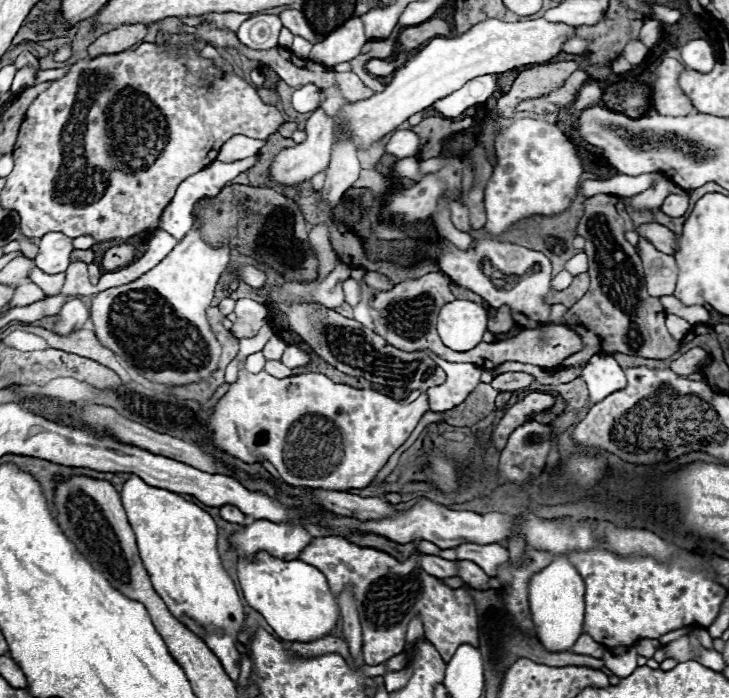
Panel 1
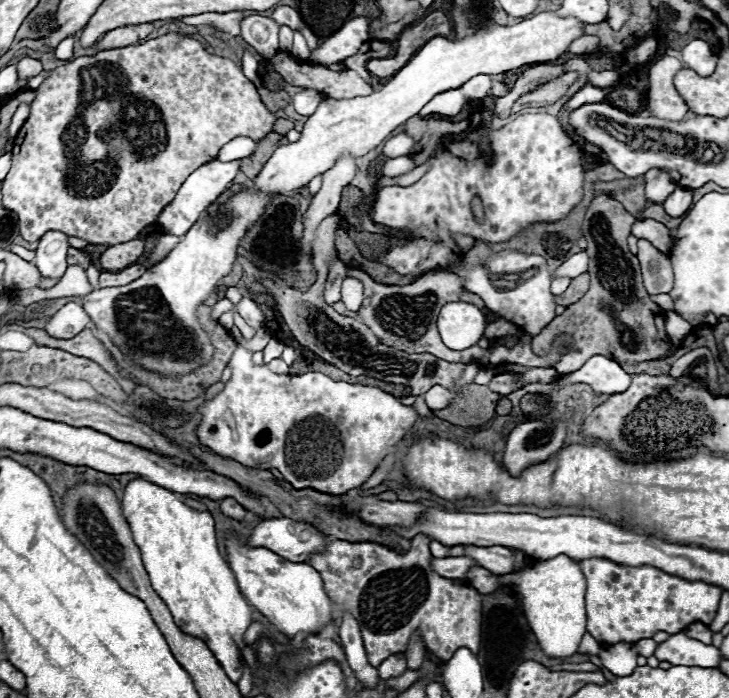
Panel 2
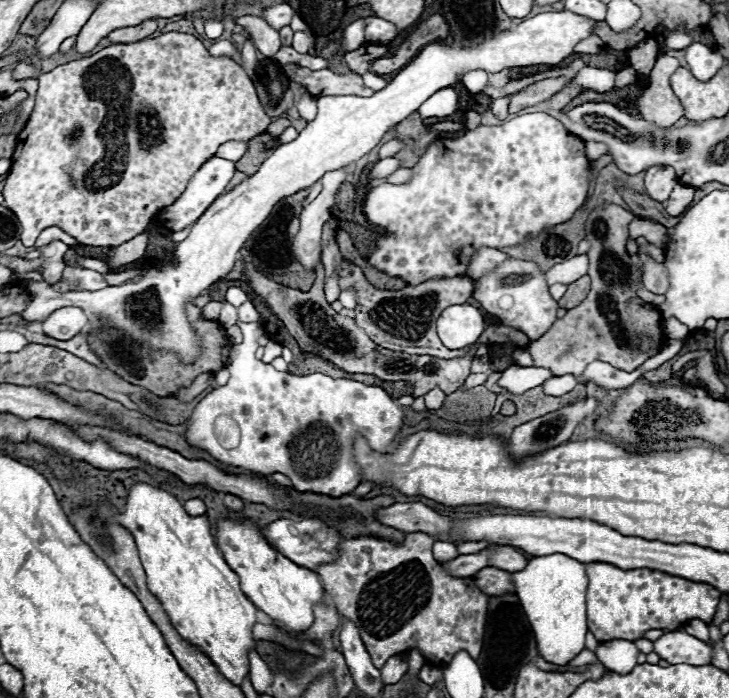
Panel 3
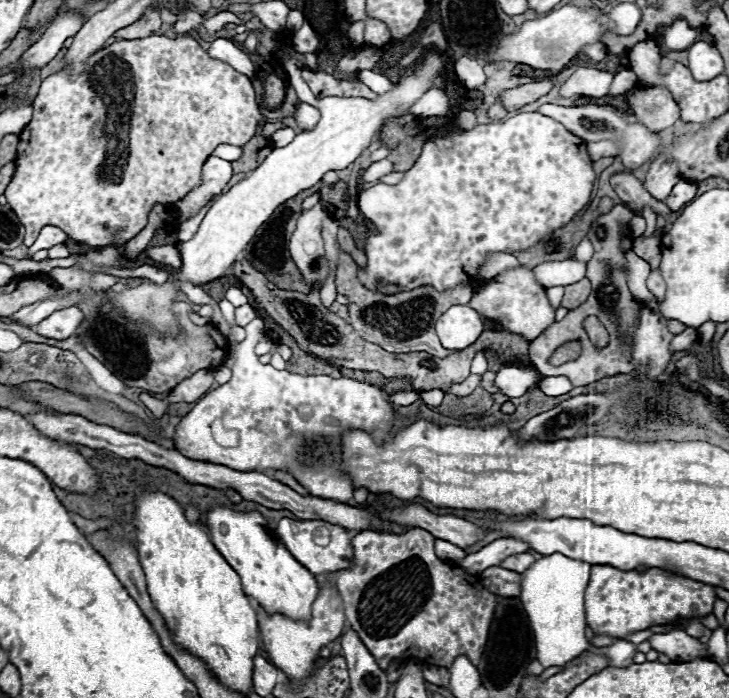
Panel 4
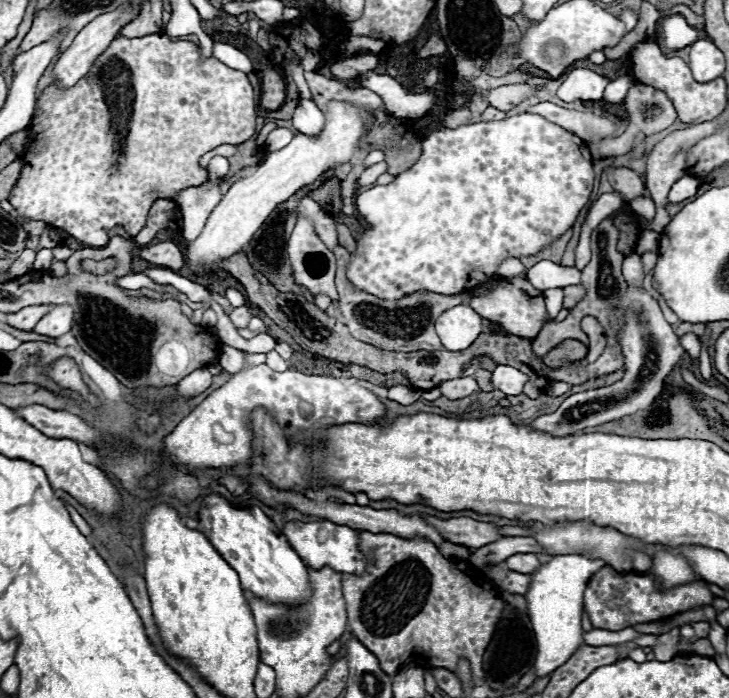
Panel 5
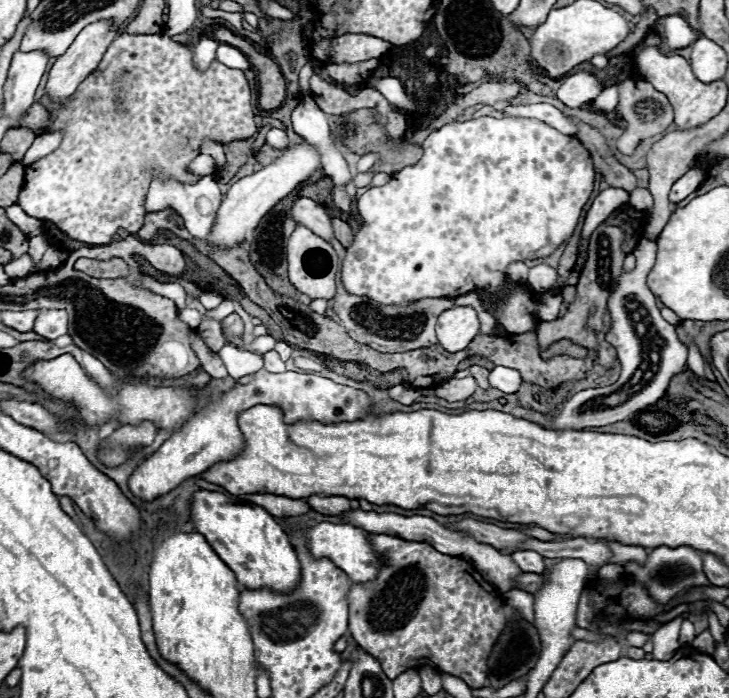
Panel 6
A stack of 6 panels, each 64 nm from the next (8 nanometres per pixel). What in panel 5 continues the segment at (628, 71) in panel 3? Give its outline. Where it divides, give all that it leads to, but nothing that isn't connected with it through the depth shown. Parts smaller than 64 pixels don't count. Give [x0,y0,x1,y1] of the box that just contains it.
[604,74,634,102]

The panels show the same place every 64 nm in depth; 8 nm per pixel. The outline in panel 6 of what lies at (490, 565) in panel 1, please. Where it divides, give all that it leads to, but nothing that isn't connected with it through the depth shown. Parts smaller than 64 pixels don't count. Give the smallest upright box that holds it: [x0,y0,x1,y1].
[512,550,544,574]

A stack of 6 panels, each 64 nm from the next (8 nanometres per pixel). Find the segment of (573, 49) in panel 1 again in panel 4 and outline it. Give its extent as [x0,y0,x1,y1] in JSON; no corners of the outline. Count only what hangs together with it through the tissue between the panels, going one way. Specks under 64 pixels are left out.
[582,42,606,60]

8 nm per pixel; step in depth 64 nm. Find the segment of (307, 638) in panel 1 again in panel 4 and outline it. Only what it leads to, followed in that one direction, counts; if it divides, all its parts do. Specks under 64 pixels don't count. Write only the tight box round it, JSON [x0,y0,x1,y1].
[206,506,320,622]

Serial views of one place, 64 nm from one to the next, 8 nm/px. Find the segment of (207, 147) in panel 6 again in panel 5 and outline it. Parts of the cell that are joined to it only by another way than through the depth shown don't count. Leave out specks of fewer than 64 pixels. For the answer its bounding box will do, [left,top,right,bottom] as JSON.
[206,156,228,186]

